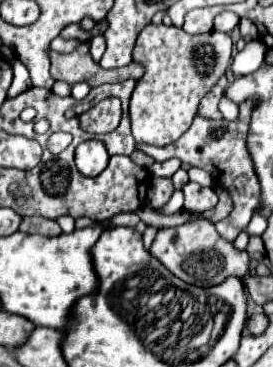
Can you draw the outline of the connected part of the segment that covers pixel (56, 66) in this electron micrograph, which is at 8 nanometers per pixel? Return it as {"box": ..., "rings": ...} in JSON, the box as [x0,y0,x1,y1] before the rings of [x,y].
{"box":[49,42,143,86],"rings":[[[89,42],[79,44],[69,54],[59,54],[50,49],[49,58],[53,80],[65,80],[69,84],[87,82],[89,86],[101,86],[105,82],[119,82],[127,78],[139,80],[143,76],[143,66],[137,62],[131,62],[119,70],[103,70],[99,64],[93,62],[89,54]]]}

